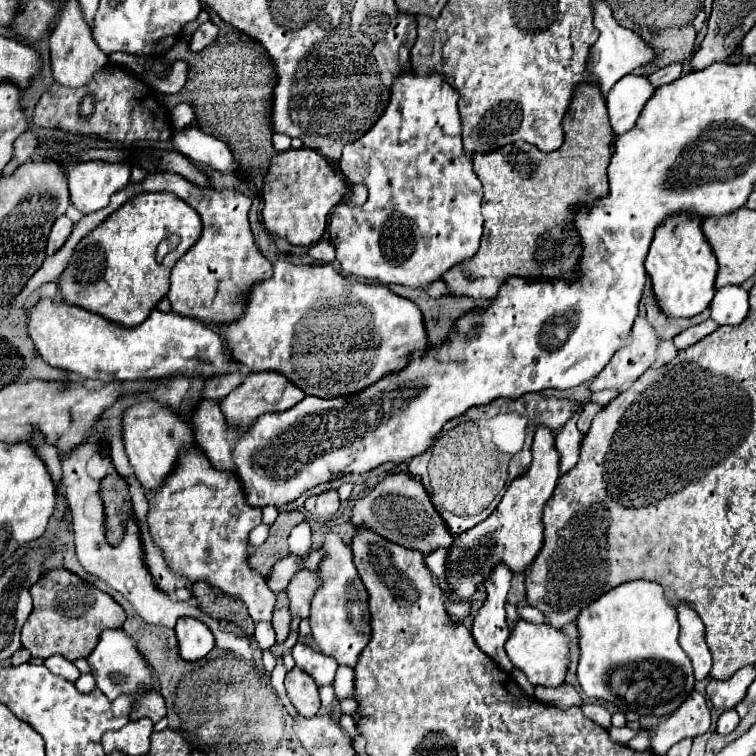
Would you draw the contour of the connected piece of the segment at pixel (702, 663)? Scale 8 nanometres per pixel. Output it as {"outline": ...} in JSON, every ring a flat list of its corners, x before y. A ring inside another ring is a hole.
{"outline":[[683,603,677,607,677,615,679,615,679,623,681,623,679,643,693,661,695,679,699,679,699,681,707,679,713,659,711,659,709,647,705,643,705,625,703,625,701,617]]}

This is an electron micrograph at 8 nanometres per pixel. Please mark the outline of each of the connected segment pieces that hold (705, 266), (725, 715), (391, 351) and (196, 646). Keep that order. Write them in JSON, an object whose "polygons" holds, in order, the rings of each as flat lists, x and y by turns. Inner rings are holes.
{"polygons":[[[669,217,655,231,645,271,651,279,659,309,669,319,693,317,705,311,715,295,717,259,701,231,701,217]],[[735,709,723,711,723,713,719,715,719,719,717,719,717,733,729,735,737,725,739,725,739,715,735,713]],[[275,261,273,277,251,285,243,315,229,323,211,323,211,327,227,339,233,359,249,371,277,371,307,395,325,399,361,391,387,375,387,371,403,367,413,349,429,347,423,331,423,315,415,303,399,297,387,285,351,281,337,273,331,263,293,265]],[[181,617,175,625,179,639,179,655,187,661,203,659,215,645,215,639,205,623,193,617]]]}

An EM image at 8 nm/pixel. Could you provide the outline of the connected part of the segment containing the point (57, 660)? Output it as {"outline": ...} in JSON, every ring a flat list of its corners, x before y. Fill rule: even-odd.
{"outline":[[61,655,49,657,49,659,45,661,45,667,47,667,49,671,53,671,55,675,61,675,61,677,65,677,65,679,69,679,69,681,75,681,75,679,79,677,77,667,75,667,71,661,63,659]]}

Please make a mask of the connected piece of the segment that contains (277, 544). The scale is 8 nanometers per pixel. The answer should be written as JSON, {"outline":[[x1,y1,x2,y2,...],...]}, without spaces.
{"outline":[[281,511,277,521,271,525,271,531,269,531,269,537,267,541,257,547,251,557,249,557,249,565,259,571,261,575,267,575,273,567,273,563,279,559,279,557,285,557,289,553,289,547,287,547,287,537,289,537,289,531,301,523,305,517,303,513,299,511]]}

